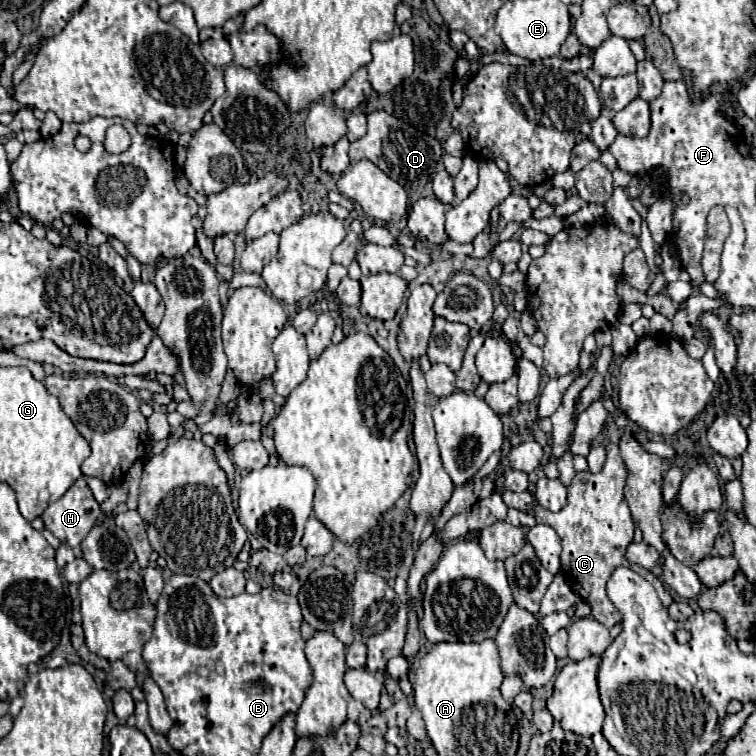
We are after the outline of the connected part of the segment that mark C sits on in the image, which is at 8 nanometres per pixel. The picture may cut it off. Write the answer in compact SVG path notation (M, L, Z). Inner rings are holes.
M610 443L606 447L606 463L600 473L592 475L590 471L576 473L572 479L572 485L568 487L568 503L558 513L552 513L540 505L534 507L534 517L538 523L550 525L562 543L562 571L568 585L574 593L578 593L586 603L592 607L592 617L600 621L606 627L612 627L620 623L620 613L614 607L610 599L606 599L606 581L614 573L616 567L628 567L642 575L648 583L654 583L654 589L658 591L658 597L664 607L672 603L672 597L668 589L644 567L628 563L624 557L624 549L632 543L634 535L634 521L628 509L628 503L624 499L624 485L626 485L626 467L620 457L618 461L618 445Z

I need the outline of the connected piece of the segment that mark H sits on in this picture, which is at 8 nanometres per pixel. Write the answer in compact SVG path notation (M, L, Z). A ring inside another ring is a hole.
M80 479L74 483L56 503L52 503L42 519L48 531L52 531L62 543L76 547L88 535L100 515L100 505L94 499L90 487Z

